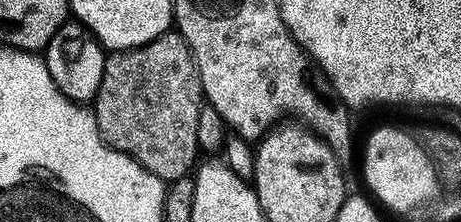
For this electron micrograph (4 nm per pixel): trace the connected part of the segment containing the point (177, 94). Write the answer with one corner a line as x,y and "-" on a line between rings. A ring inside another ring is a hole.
171,29
144,45
133,47
131,51
113,52
112,62
104,65
92,110
97,131
108,146
114,151
131,155
141,167
148,169
148,173
160,173
163,181
173,181
187,178
199,162
196,125
200,122
200,109
203,105
198,63
186,38
179,35
177,30

